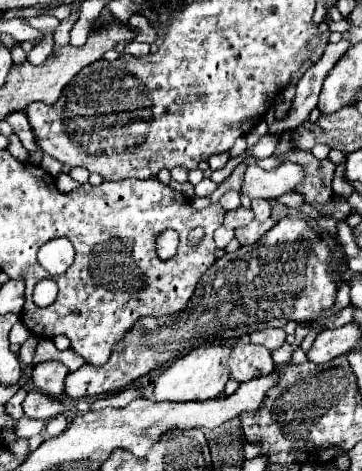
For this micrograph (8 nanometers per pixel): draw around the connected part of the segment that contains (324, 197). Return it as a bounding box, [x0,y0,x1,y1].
[280,149,336,205]

